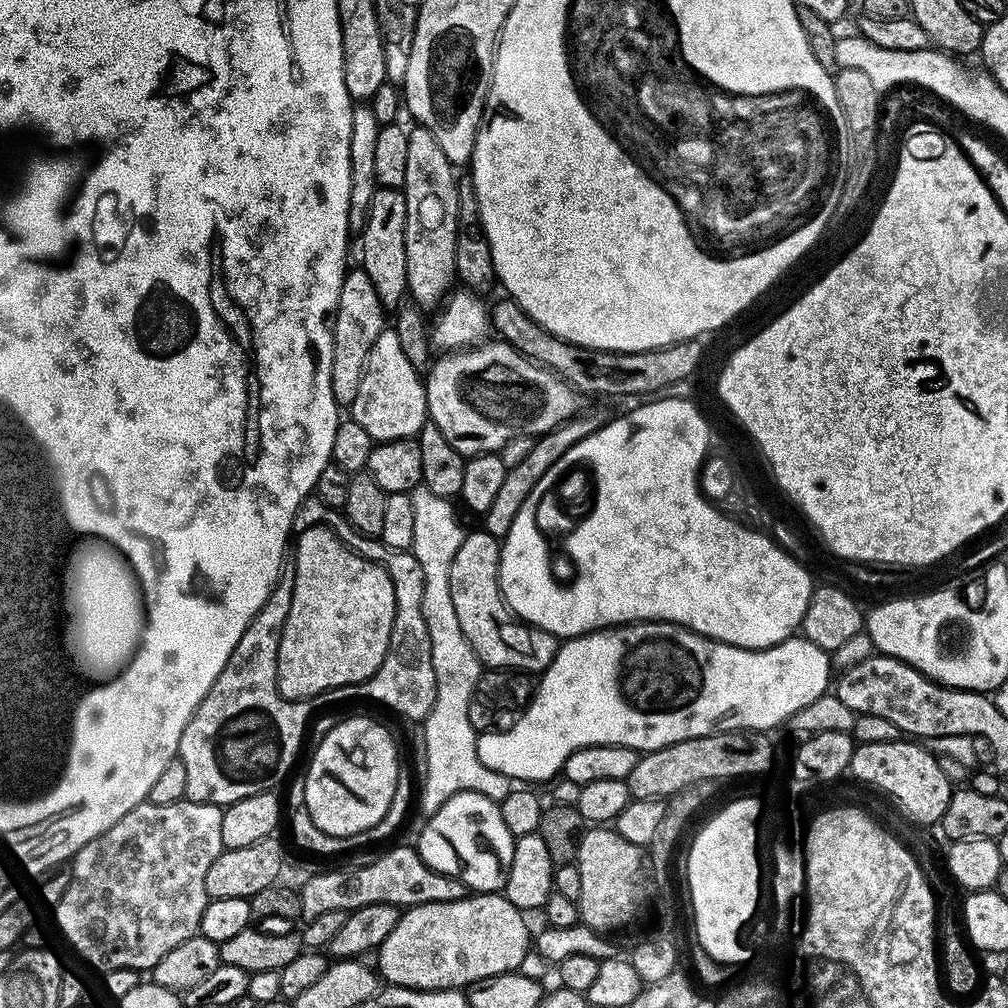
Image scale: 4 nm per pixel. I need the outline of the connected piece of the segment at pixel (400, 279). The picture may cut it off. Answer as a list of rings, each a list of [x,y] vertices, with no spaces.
[[[377,187],[368,207],[368,221],[364,224],[362,239],[364,239],[364,261],[362,261],[364,272],[370,274],[370,282],[374,282],[374,290],[378,290],[378,298],[383,302],[385,309],[395,309],[408,292],[406,198],[401,189]]]

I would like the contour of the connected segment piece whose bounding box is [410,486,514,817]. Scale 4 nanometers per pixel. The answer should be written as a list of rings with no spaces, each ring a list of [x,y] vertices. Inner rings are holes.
[[[423,486],[416,488],[411,494],[412,501],[414,502],[414,542],[412,543],[411,552],[418,558],[419,564],[422,566],[422,574],[426,574],[426,587],[422,594],[422,618],[426,618],[426,630],[430,633],[430,654],[434,658],[434,678],[436,679],[436,701],[432,707],[432,713],[429,714],[422,721],[422,728],[424,728],[424,760],[428,765],[424,768],[424,785],[419,785],[418,788],[418,808],[420,804],[421,810],[424,812],[425,817],[432,816],[439,810],[439,808],[450,799],[454,794],[459,792],[477,792],[482,794],[486,798],[495,800],[497,802],[506,798],[506,794],[510,794],[514,787],[514,782],[508,776],[498,774],[494,770],[490,770],[485,764],[480,761],[478,754],[476,753],[476,737],[478,735],[474,726],[470,726],[470,698],[474,694],[474,686],[480,681],[480,673],[482,671],[482,665],[480,659],[474,654],[474,650],[470,646],[470,642],[466,642],[466,634],[462,634],[462,626],[458,622],[458,614],[454,610],[454,597],[450,594],[450,562],[454,562],[454,554],[458,554],[458,546],[462,546],[464,537],[466,535],[465,529],[460,529],[460,520],[452,513],[451,499],[434,494]]]

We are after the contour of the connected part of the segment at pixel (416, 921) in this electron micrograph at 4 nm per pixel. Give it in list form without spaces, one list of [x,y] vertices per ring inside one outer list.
[[[485,892],[469,894],[454,902],[416,904],[401,915],[398,926],[380,943],[380,968],[378,972],[389,985],[397,988],[414,988],[421,992],[464,990],[491,976],[515,972],[520,963],[530,956],[530,932],[524,921],[525,913],[516,908],[504,894]]]

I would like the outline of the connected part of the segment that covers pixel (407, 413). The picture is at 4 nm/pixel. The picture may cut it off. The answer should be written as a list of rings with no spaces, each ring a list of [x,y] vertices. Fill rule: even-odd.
[[[385,330],[382,334],[378,334],[377,340],[374,341],[374,346],[370,346],[370,354],[366,358],[366,366],[362,374],[362,386],[358,386],[358,398],[354,398],[354,402],[350,406],[350,416],[351,419],[358,422],[358,426],[362,426],[362,430],[366,430],[366,434],[370,434],[370,438],[374,442],[383,442],[385,440],[411,440],[419,437],[422,426],[429,423],[425,377],[422,375],[421,369],[415,368],[410,362],[410,358],[406,358],[406,353],[402,350],[402,342],[398,342],[398,334],[395,330]]]

